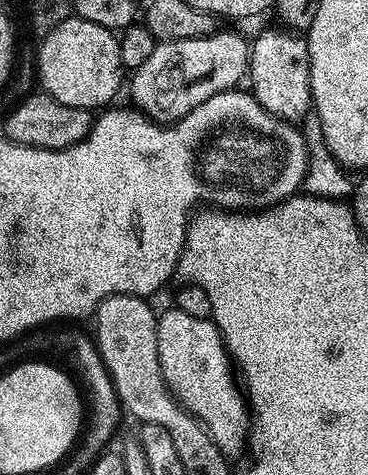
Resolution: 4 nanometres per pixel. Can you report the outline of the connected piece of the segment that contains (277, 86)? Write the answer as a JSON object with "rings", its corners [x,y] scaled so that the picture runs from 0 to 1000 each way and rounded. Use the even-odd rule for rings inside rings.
{"rings":[[[791,61],[715,65],[677,99],[679,198],[723,234],[758,251],[815,255],[848,232],[845,122],[832,80]]]}

